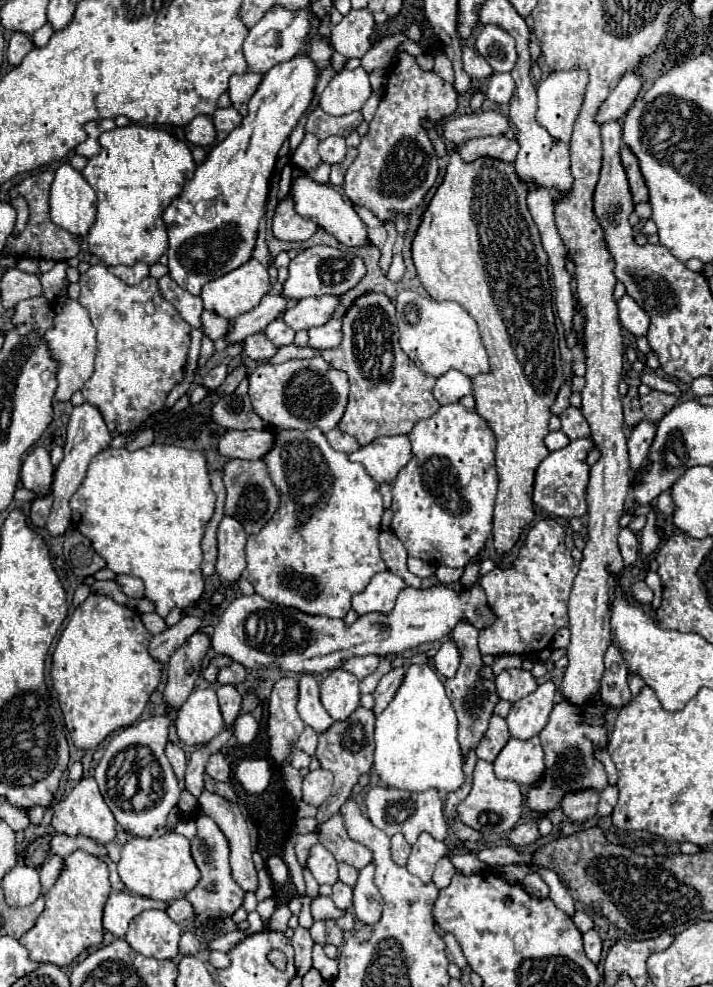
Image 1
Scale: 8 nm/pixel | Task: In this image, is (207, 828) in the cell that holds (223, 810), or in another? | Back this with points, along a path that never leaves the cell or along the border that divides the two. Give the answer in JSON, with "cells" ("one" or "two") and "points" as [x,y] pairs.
{"cells":"two","points":[[205,815],[213,818],[220,827],[220,830],[226,835],[227,841],[230,843],[231,875],[245,893]]}

